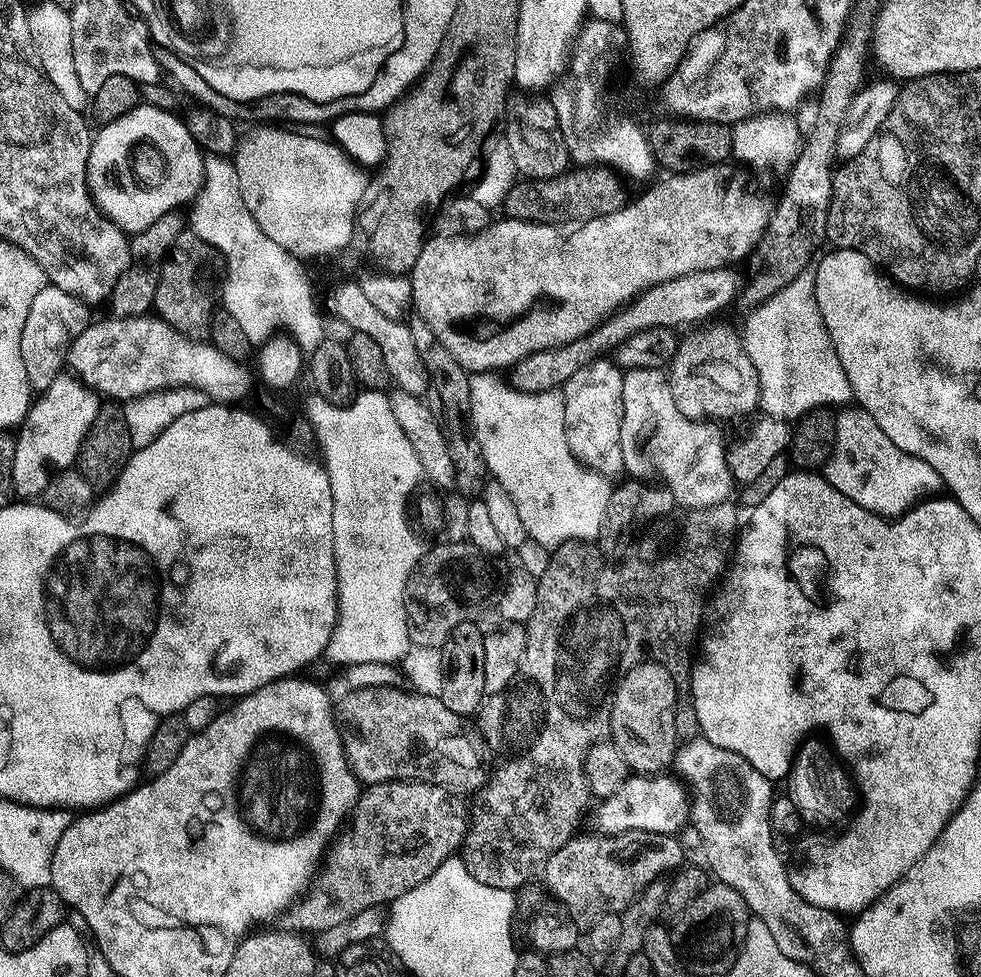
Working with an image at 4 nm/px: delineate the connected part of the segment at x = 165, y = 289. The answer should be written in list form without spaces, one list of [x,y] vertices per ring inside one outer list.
[[[188,234],[159,265],[154,312],[159,319],[165,320],[181,334],[187,333],[187,328],[195,324],[203,325],[210,315],[212,305],[204,297],[212,288],[212,268],[208,265],[208,255],[210,252],[206,245],[198,237]]]

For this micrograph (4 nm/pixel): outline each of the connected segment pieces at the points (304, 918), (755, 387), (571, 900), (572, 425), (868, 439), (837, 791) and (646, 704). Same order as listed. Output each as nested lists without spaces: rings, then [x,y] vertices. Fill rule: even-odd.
[[[385,780],[383,784],[365,787],[347,825],[348,834],[340,842],[340,853],[333,858],[328,870],[321,873],[320,885],[318,880],[303,897],[299,927],[308,934],[325,932],[330,926],[354,918],[354,914],[362,914],[362,910],[391,905],[402,894],[430,878],[442,862],[453,859],[454,854],[461,851],[470,825],[470,808],[464,805],[463,799],[465,797],[455,791],[439,788],[437,784],[423,784],[421,780]]]
[[[711,324],[689,331],[692,333],[677,343],[670,365],[672,397],[677,410],[689,422],[736,420],[761,407],[758,374],[746,354],[741,333],[724,324]]]
[[[618,832],[599,834],[600,836],[583,836],[577,834],[566,842],[546,862],[542,873],[543,883],[549,892],[563,904],[570,918],[581,926],[593,924],[606,914],[621,913],[624,907],[638,895],[650,882],[663,877],[670,868],[676,870],[685,863],[686,853],[675,835],[663,836],[657,832]]]
[[[601,358],[582,366],[562,385],[564,406],[564,433],[566,442],[576,459],[593,472],[613,474],[624,466],[620,449],[620,413],[622,402],[622,378],[624,372],[619,364]]]
[[[845,407],[835,413],[834,419],[836,440],[833,442],[831,460],[826,465],[826,479],[834,490],[846,494],[846,498],[850,498],[850,502],[858,502],[858,506],[870,510],[875,516],[895,518],[903,516],[909,508],[916,507],[929,494],[939,493],[936,491],[941,490],[942,483],[934,466],[926,466],[926,462],[922,462],[920,458],[914,458],[910,454],[898,450],[898,446],[894,446],[894,442],[890,442],[890,438],[886,438],[886,434],[882,434],[878,422],[874,422],[874,418],[870,418],[870,414],[863,408]]]
[[[808,738],[796,749],[792,762],[792,771],[787,773],[787,795],[791,796],[798,814],[809,825],[840,824],[853,819],[854,813],[861,807],[862,801],[858,785],[850,775],[849,769],[834,755],[827,743]]]
[[[645,662],[634,666],[616,685],[612,697],[612,735],[611,743],[622,750],[622,758],[626,758],[629,769],[636,774],[660,774],[667,764],[675,761],[678,751],[676,734],[676,683],[666,670],[666,666]]]

